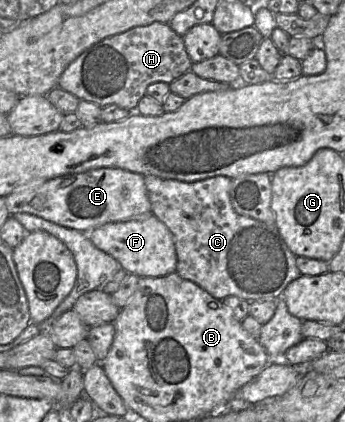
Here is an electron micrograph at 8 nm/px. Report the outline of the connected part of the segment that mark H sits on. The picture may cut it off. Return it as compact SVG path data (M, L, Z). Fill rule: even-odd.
M153 22L107 37L85 50L63 71L57 87L79 100L89 101L100 107L117 105L136 112L136 107L146 95L150 84L170 84L189 71L192 63L183 38L168 23Z

